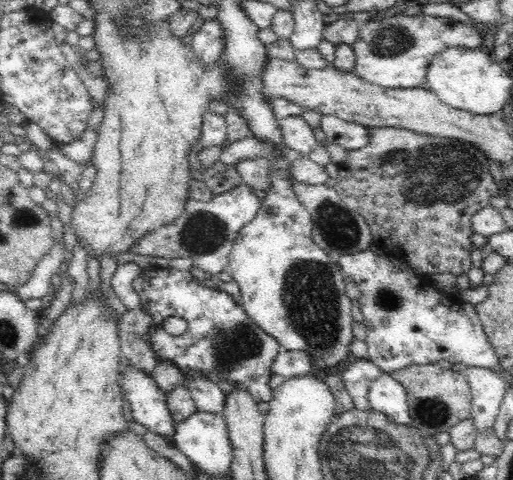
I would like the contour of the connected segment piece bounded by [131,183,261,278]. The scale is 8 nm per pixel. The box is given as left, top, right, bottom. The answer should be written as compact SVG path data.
M242 184L222 194L217 194L210 201L204 202L188 197L183 211L169 223L144 233L131 251L146 256L160 258L190 258L193 266L208 272L216 278L228 266L230 252L238 232L252 222L260 208L260 199L249 185Z

